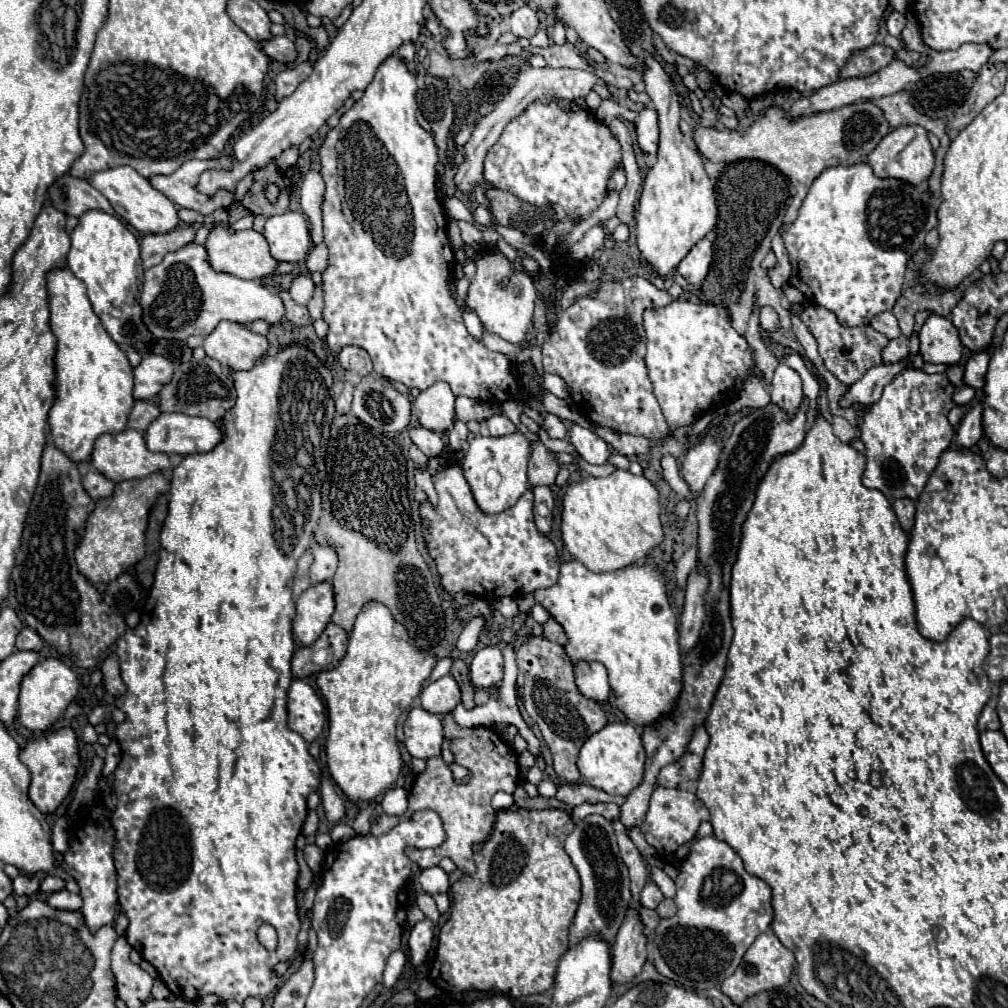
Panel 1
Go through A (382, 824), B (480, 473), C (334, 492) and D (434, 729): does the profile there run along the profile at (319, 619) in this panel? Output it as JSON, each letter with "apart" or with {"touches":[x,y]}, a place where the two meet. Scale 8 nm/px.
{"A":"apart","B":"apart","C":{"touches":[333,599]},"D":"apart"}

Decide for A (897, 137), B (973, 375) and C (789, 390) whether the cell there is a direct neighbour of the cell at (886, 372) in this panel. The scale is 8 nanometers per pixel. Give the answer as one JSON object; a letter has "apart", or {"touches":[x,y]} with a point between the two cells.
{"A":"apart","B":"apart","C":"apart"}

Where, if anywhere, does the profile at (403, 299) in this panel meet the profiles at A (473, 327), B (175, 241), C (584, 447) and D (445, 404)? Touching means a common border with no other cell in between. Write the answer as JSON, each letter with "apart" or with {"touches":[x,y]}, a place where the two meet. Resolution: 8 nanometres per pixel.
{"A":{"touches":[467,328]},"B":"apart","C":"apart","D":{"touches":[443,381]}}

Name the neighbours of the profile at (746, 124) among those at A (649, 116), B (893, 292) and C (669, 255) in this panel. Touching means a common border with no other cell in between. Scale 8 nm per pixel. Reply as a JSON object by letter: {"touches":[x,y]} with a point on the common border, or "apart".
{"A":"apart","B":{"touches":[813,181]},"C":{"touches":[698,152]}}

